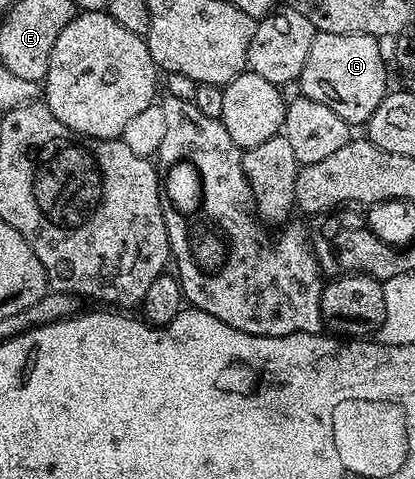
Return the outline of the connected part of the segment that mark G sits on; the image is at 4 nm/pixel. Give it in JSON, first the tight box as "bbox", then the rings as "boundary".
{"bbox":[299,32,390,125],"boundary":[[[316,32],[314,45],[310,45],[310,54],[306,57],[306,65],[302,65],[299,78],[302,95],[310,97],[310,101],[330,105],[330,109],[334,109],[334,113],[350,125],[367,124],[374,109],[382,105],[390,90],[380,43],[381,40],[375,35]]]}

